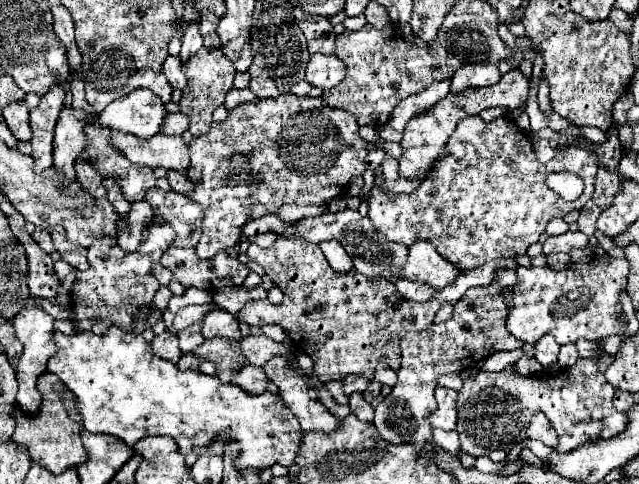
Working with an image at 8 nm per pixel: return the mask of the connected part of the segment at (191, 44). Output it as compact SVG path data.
M192 24L186 34L182 36L182 50L180 50L180 60L182 64L186 64L190 60L190 56L194 56L198 50L202 48L202 36L196 24Z

